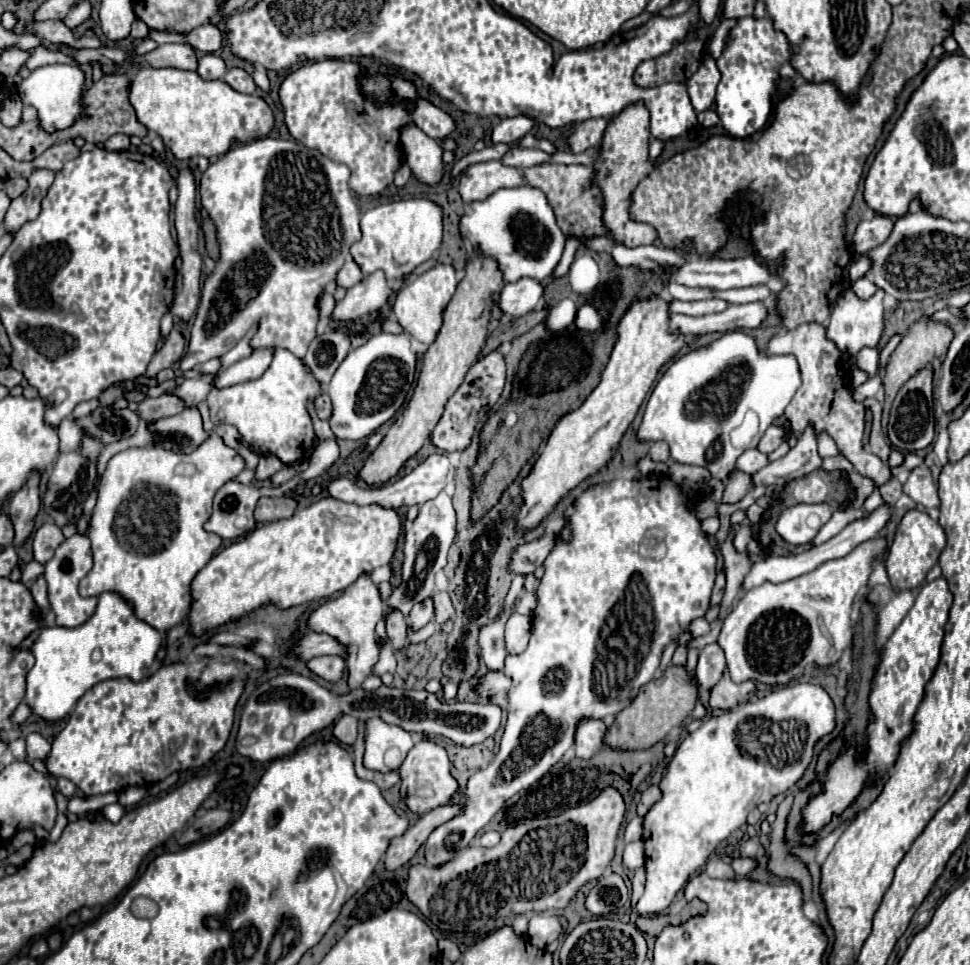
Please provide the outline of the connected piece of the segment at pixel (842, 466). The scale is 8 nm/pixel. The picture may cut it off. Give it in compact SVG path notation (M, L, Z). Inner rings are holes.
M842 455L822 459L821 468L827 472L840 470L848 474L854 470L853 465Z

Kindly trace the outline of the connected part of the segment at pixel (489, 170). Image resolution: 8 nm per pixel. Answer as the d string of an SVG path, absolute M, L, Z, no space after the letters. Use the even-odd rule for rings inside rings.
M490 160L468 166L460 178L458 192L462 200L470 204L476 200L486 200L500 188L522 186L524 182L526 178L518 168L504 166L500 160Z

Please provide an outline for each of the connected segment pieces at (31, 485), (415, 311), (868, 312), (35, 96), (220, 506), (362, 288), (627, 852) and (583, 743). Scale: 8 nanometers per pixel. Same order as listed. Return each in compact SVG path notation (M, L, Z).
M32 470L32 474L28 476L26 484L12 496L10 500L10 508L8 508L8 516L14 522L14 546L22 546L22 542L28 538L28 534L34 528L34 516L38 514L40 508L40 470Z
M436 264L428 272L420 274L414 282L402 286L394 300L394 316L398 324L404 328L404 332L408 332L412 338L424 344L432 344L442 326L442 312L448 306L450 298L454 296L456 286L458 286L456 272L450 264Z
M846 290L842 294L842 300L838 300L838 304L834 306L830 324L826 328L828 340L832 340L836 344L836 348L840 352L844 352L844 354L858 352L858 344L862 344L862 340L864 340L864 346L876 346L878 340L880 340L880 336L882 336L882 330L884 330L882 298L884 298L884 292L882 290L878 290L868 300L860 300L852 290Z
M48 64L30 72L28 78L22 80L22 102L36 110L38 126L48 132L60 132L76 124L80 114L86 112L86 104L82 102L86 90L86 74L76 64Z
M238 480L226 482L214 496L214 510L206 522L206 530L224 540L236 540L254 530L254 508L260 498L256 486L240 484Z
M374 272L362 278L356 286L346 290L346 296L336 302L330 320L336 322L350 322L358 318L366 318L370 312L382 308L388 302L390 288L382 272Z
M630 842L624 848L624 866L630 870L636 870L644 864L644 844L642 842Z
M582 718L576 726L574 734L574 754L578 758L590 758L598 750L602 750L602 736L606 732L606 724L594 718Z

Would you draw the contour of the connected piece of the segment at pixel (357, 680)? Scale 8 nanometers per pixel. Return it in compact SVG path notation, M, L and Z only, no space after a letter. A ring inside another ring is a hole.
M364 572L352 586L348 586L340 596L320 604L308 618L308 630L324 632L338 640L338 644L348 654L348 686L350 690L360 688L362 680L370 676L372 666L378 660L378 642L376 642L376 624L384 618L384 602L380 596L378 584L372 580L370 572Z

